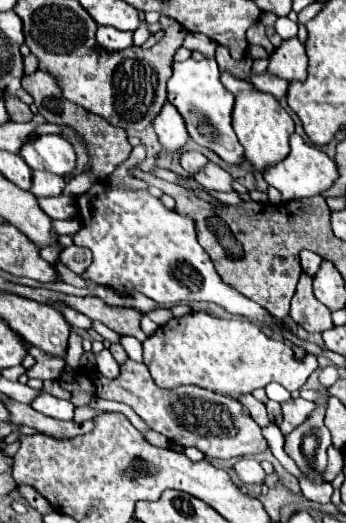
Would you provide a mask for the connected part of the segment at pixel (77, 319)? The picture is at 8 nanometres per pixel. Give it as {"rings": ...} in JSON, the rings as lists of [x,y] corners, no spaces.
{"rings":[[[58,308],[58,310],[62,310],[62,314],[66,316],[66,320],[68,320],[68,324],[72,328],[84,328],[84,330],[88,330],[92,326],[92,320],[88,316],[82,316],[80,312],[70,312],[70,308]]]}

